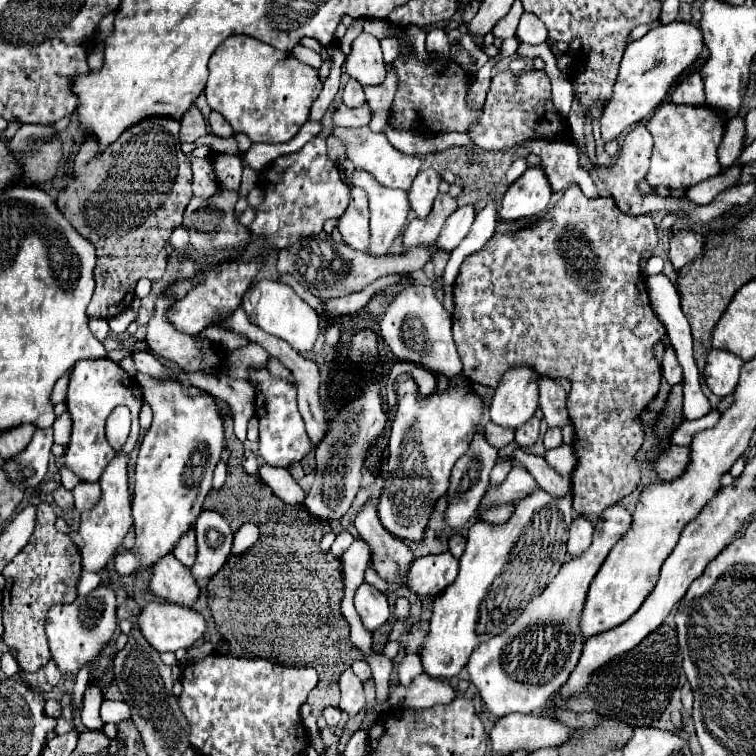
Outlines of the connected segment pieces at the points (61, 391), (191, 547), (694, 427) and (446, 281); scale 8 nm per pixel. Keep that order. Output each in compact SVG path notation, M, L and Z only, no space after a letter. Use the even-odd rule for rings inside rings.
M67 371L67 373L65 373L65 375L63 375L63 377L55 383L55 389L53 389L53 399L55 399L55 405L65 400L69 375L71 375L71 371Z
M191 529L191 533L187 533L187 537L183 537L183 541L179 541L179 545L175 545L175 553L173 553L185 567L193 567L195 557L197 557L197 543L195 543L195 531Z
M711 411L707 413L705 417L701 419L693 419L693 421L683 421L673 433L671 433L671 444L679 446L690 446L691 437L695 435L695 431L703 431L703 429L709 429L713 427L715 423L719 421L719 411Z
M489 203L477 217L475 217L475 225L471 227L471 233L461 241L461 245L451 253L451 259L445 267L443 273L443 285L453 285L455 277L459 273L459 267L463 263L463 259L471 253L475 253L477 249L481 249L491 235L495 233L495 223L497 223L497 207L493 203Z

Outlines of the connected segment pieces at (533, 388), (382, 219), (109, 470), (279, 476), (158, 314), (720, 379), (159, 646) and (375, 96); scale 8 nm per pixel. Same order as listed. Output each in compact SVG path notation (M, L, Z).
M527 365L509 367L491 399L491 421L517 429L535 415L539 401L539 373Z
M365 169L353 171L353 185L363 187L369 193L371 207L371 239L369 255L385 255L397 235L405 229L409 215L409 199L401 189L381 187Z
M121 447L115 449L119 451L115 459L105 467L99 483L101 483L101 499L99 503L91 509L81 513L81 527L79 535L83 537L83 547L81 547L81 559L83 559L83 569L97 573L105 569L111 559L115 557L119 545L123 543L127 531L133 525L131 519L131 497L129 497L129 475L127 475L127 463L129 455L121 453Z
M261 465L259 469L261 479L267 487L271 487L273 495L277 495L281 501L289 503L289 505L297 505L303 503L305 493L299 487L299 483L289 475L287 469L283 467L273 467L273 465Z
M167 287L159 293L157 301L155 301L155 311L153 311L153 317L149 319L149 325L147 325L147 343L151 347L151 351L159 357L165 357L165 359L171 359L175 361L183 371L187 373L193 373L193 371L201 371L205 375L213 375L215 371L219 371L221 363L223 363L223 351L219 347L215 347L213 351L213 345L209 341L201 341L197 335L187 335L183 331L177 331L173 327L173 323L167 319L167 311L171 309L173 305L173 297L167 295Z
M713 349L705 363L705 383L717 397L727 397L733 393L743 359L733 355L731 351Z
M159 601L145 603L137 615L137 623L141 635L159 653L187 649L203 637L207 629L203 615L197 611Z
M393 65L387 69L387 77L381 87L365 87L367 101L373 107L373 119L369 123L371 131L383 131L385 125L389 125L389 117L385 117L385 111L393 103L395 91L397 91L397 75Z

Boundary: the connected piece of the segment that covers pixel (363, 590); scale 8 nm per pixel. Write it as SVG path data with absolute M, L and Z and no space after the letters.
M369 583L359 585L359 589L355 593L355 609L361 615L361 619L369 631L375 631L383 623L387 623L387 619L391 617L387 597L381 591L377 591L375 587L371 587Z

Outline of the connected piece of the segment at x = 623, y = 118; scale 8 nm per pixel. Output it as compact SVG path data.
M673 21L669 25L659 25L647 31L637 41L627 43L617 81L613 85L613 95L601 113L601 137L613 141L625 127L639 123L647 115L655 113L663 97L667 95L673 81L699 57L703 49L701 31L693 23Z

